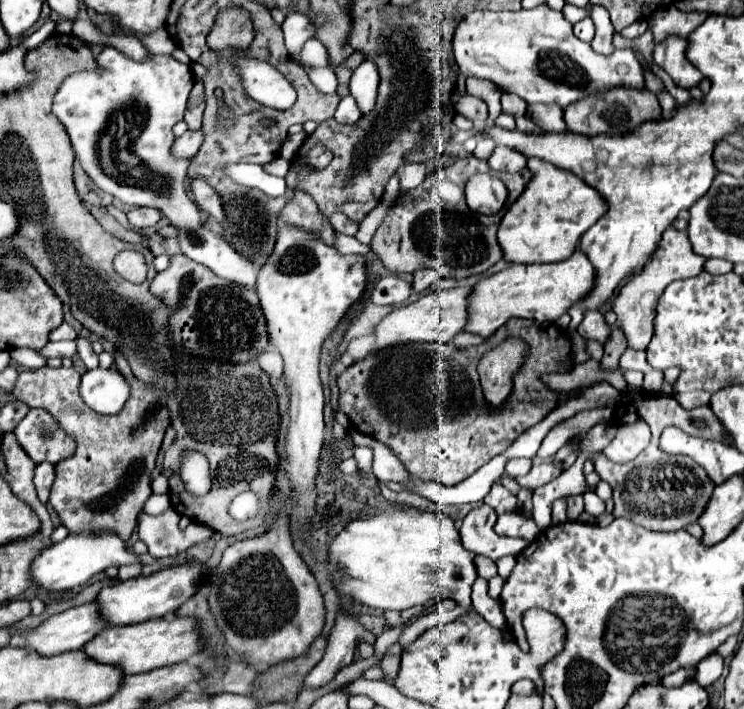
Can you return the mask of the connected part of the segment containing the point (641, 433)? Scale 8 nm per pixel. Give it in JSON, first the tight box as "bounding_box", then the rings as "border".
{"bounding_box":[603,419,649,464],"border":[[[637,419],[627,425],[627,429],[619,429],[617,437],[603,450],[603,454],[615,463],[623,464],[635,459],[649,445],[649,441],[649,425],[643,419]]]}

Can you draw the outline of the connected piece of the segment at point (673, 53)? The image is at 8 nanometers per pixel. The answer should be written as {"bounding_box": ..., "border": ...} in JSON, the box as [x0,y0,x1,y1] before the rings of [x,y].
{"bounding_box":[653,35,703,89],"border":[[[669,35],[659,45],[655,45],[655,53],[653,53],[655,63],[663,67],[673,77],[673,81],[683,89],[695,87],[703,79],[699,69],[685,57],[687,45],[689,45],[687,37]]]}

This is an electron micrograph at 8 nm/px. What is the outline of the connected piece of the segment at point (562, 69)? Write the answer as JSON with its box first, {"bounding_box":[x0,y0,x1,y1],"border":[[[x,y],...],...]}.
{"bounding_box":[453,5,643,107],"border":[[[539,5],[527,11],[473,11],[467,13],[453,35],[453,53],[459,71],[465,77],[479,77],[493,81],[499,89],[515,93],[527,103],[557,103],[567,107],[585,95],[607,93],[609,89],[623,85],[629,89],[643,89],[643,69],[631,49],[617,49],[613,55],[597,55],[589,43],[573,35],[573,25],[563,17],[563,13],[553,11],[547,5]]]}

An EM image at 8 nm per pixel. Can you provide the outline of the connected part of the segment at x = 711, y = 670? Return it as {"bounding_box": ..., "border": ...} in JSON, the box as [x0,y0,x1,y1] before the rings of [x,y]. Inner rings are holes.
{"bounding_box":[695,653,723,687],"border":[[[713,653],[713,655],[709,655],[705,661],[701,661],[695,669],[697,669],[695,681],[697,681],[701,687],[709,687],[711,683],[715,683],[715,681],[721,677],[723,657],[721,657],[719,653]]]}

